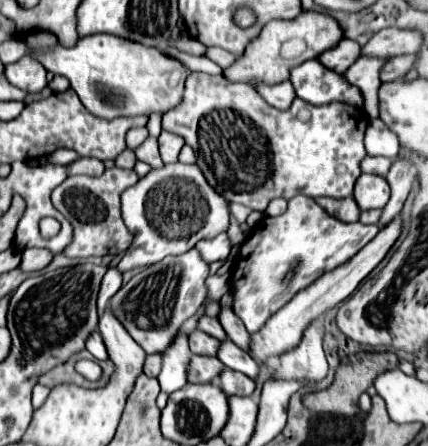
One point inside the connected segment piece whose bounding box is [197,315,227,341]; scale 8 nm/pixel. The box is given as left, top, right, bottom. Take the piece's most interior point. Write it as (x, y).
(210, 325)

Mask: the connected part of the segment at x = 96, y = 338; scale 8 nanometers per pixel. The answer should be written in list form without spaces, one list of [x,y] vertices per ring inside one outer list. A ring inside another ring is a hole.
[[[93,331],[93,333],[89,335],[89,339],[85,341],[85,349],[87,349],[95,359],[107,359],[107,353],[105,353],[105,347],[103,347],[103,341],[101,341],[99,331]]]

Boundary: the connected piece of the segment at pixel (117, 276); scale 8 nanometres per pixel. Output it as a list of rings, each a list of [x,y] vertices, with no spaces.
[[[109,267],[105,277],[103,277],[103,283],[101,283],[101,291],[99,291],[99,299],[97,299],[97,307],[99,307],[99,313],[105,311],[107,307],[107,301],[119,291],[121,287],[121,273],[115,269],[115,267]]]

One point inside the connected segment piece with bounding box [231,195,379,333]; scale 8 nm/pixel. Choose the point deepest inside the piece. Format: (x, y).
(284, 254)

